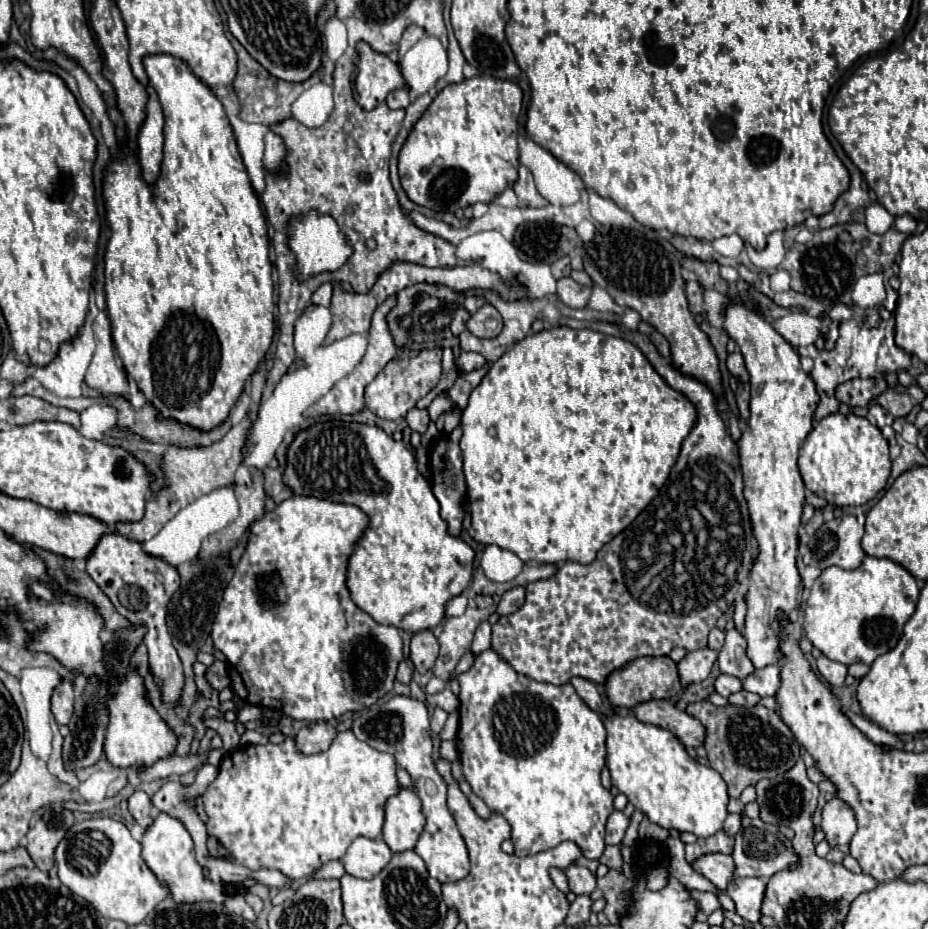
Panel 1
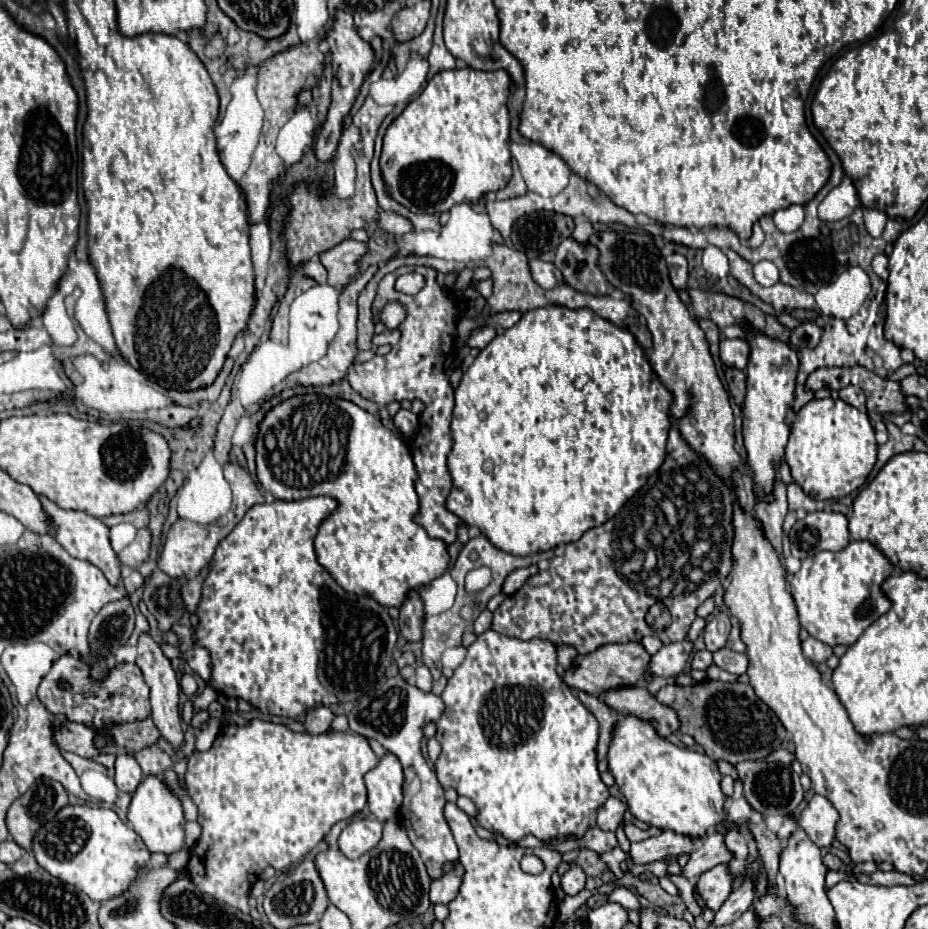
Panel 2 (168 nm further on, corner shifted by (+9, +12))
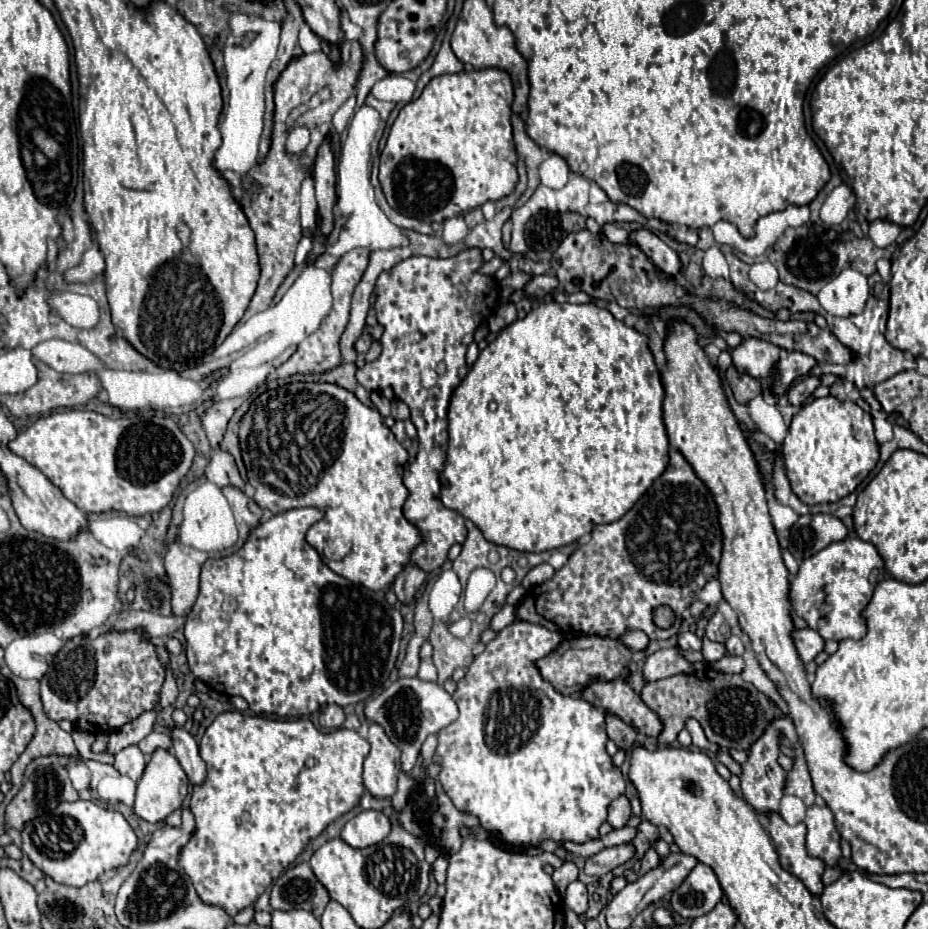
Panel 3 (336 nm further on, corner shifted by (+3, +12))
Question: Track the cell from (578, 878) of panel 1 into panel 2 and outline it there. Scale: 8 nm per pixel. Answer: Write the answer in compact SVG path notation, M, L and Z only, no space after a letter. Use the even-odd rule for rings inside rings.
M570 866L570 870L562 876L562 890L568 896L576 896L586 884L586 874L582 872L580 866Z

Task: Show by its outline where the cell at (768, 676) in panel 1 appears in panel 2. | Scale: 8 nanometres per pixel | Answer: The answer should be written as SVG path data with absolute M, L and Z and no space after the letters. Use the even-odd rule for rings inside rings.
M720 648L712 656L714 656L714 664L718 668L724 668L730 674L738 676L738 674L744 674L746 668L748 668L748 656L738 654L738 652L730 650L730 648Z

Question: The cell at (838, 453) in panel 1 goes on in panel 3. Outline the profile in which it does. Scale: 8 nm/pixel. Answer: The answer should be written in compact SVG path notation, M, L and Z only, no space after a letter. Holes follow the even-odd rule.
M834 396L816 398L802 406L802 410L792 418L788 436L782 442L782 452L794 494L810 506L838 502L852 494L880 458L872 416L856 402L842 402Z

